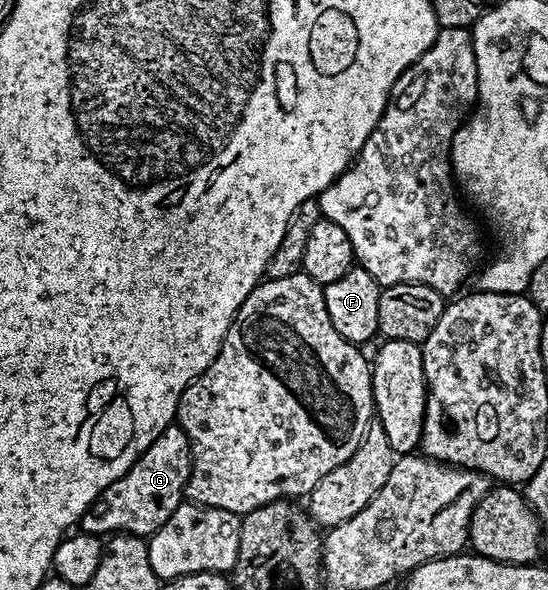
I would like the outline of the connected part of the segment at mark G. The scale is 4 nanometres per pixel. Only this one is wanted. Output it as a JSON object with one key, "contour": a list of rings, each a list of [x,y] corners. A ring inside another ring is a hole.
{"contour":[[[170,426],[98,498],[98,506],[84,513],[79,531],[127,534],[147,538],[156,533],[185,499],[184,487],[192,473],[192,447],[179,426]],[[100,504],[100,508],[99,508]]]}

